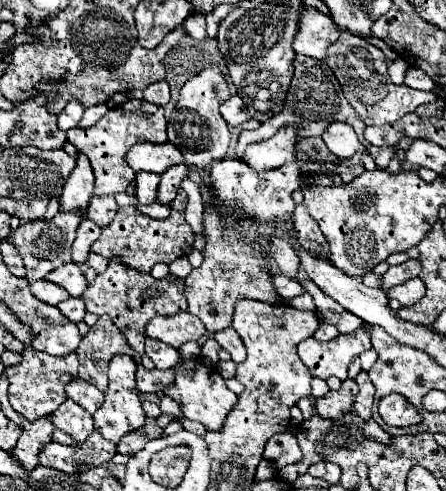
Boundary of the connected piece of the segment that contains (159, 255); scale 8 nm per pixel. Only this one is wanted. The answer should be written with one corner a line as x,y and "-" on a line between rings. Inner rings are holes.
179,189
177,197
171,203
173,213
169,219
163,219
163,221
143,215
133,205
121,207
117,211
117,217
105,227
101,237
91,245
91,251
99,253
107,259
121,257
121,261
125,261
127,265
131,265
133,269
143,271
143,273
149,273
155,263
171,263
177,257
187,255
189,249
193,249
193,229
189,227
189,223
183,217
185,205
187,205
187,193
183,189

